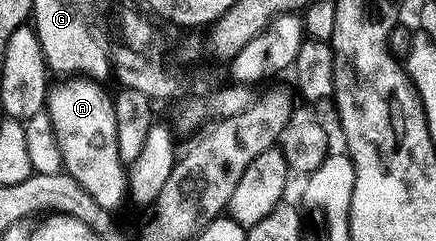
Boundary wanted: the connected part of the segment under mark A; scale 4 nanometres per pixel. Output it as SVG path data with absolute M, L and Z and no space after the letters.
M75 75L70 79L72 81L59 81L56 85L54 82L50 86L45 111L51 117L53 131L61 147L65 172L75 179L91 197L105 195L105 185L121 185L121 181L127 181L127 179L121 179L122 173L125 172L125 164L119 157L115 102L112 94L107 94L103 90L104 86L100 82L82 75Z

